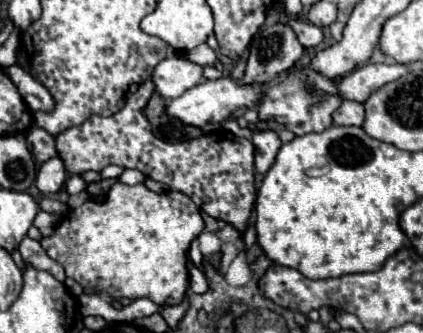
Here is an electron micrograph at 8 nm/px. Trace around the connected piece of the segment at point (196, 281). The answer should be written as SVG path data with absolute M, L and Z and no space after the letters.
M188 259L188 273L190 273L190 289L194 293L204 293L208 289L208 283L206 283L206 277L204 273L192 263L192 259Z

